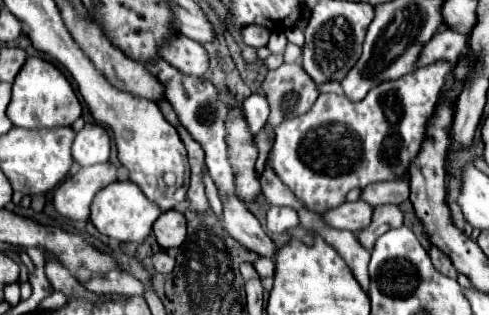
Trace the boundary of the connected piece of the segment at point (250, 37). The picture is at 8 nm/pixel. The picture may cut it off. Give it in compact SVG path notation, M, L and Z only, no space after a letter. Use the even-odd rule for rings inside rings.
M247 25L243 27L243 41L253 47L265 47L269 41L269 31L261 25Z

